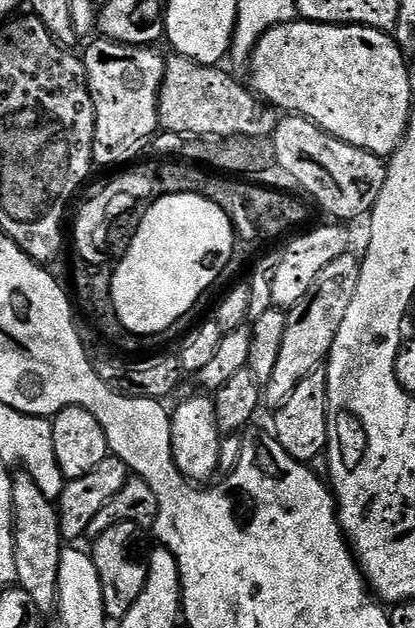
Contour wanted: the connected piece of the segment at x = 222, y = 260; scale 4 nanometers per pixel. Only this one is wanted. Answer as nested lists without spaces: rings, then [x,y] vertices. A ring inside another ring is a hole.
[[[192,193],[159,195],[152,205],[146,206],[133,243],[127,246],[127,253],[114,266],[111,274],[111,298],[119,324],[124,325],[128,333],[135,333],[144,339],[173,328],[202,299],[203,292],[226,271],[235,253],[235,245],[235,228],[231,226],[226,209],[217,207],[217,203]]]

